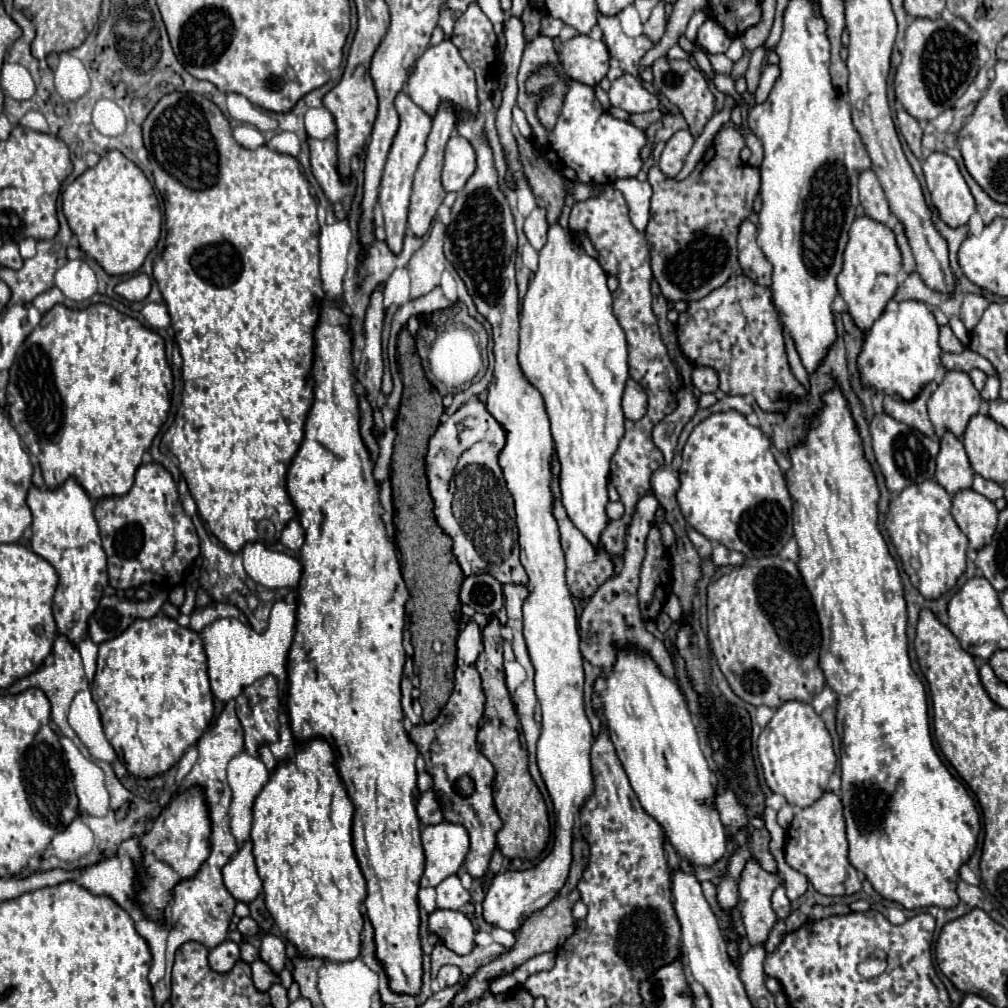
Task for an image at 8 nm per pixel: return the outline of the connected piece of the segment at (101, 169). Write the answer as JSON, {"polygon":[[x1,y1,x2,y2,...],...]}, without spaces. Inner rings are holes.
{"polygon":[[108,150,94,168,88,168,72,184,66,186,62,194,62,210,68,218,70,230,76,234,80,248,94,258,110,276,122,276,138,272,144,264,148,252,156,246,162,232,162,212,156,198,156,192,144,172,128,160,122,152]]}

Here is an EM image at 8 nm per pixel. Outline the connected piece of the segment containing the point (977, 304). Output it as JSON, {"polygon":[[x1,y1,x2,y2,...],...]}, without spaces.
{"polygon":[[964,294,964,302,960,308,960,320,964,322,968,330,972,330,980,322,980,316,988,308,988,304,990,302,980,294]]}

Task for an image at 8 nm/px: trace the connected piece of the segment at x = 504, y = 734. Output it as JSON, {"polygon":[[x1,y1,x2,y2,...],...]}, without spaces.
{"polygon":[[496,616,490,618,488,626,482,630,482,646,484,650,480,652,478,660,476,660,476,668,482,676,482,690,484,690,484,696,486,696,486,704,484,704,484,718,482,718,482,726,478,730,478,744,480,744,480,752,494,764,494,770,496,770,496,778,494,778,494,804,496,804,496,810,502,818,502,828,498,832,498,848,502,850,504,856,510,856,510,858,516,858,516,856,522,856,522,858,536,858,544,848,546,848,546,842,548,842,548,836,550,836,550,822,548,822,548,810,546,810,546,804,544,804,544,798,540,794,540,790,536,788,530,772,528,772,528,750,526,750,526,740,524,736,520,736,520,728,518,728,518,718,516,718,516,712,514,712,514,706,512,706,512,700,510,700,510,692,506,688,506,682,504,682,504,668,502,668,502,636,500,636,500,622]]}

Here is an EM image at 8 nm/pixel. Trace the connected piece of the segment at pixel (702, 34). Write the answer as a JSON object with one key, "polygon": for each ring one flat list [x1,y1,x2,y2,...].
{"polygon":[[706,20,704,26,698,32,698,44,704,46,710,54,722,54,728,50,732,38,728,36,728,32,724,32,724,28,720,28,720,24,716,24,716,20]]}

